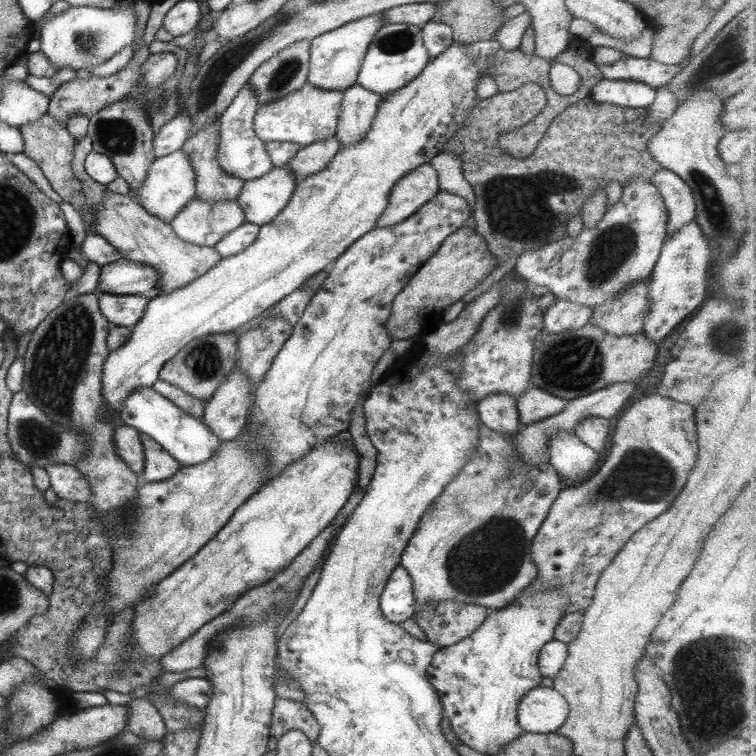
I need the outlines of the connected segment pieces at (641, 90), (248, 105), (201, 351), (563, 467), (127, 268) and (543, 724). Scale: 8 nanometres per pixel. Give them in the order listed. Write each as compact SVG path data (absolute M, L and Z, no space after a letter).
M601 79L590 88L589 97L596 103L642 109L653 102L656 88L634 80Z
M245 83L218 118L217 164L222 171L243 182L263 176L272 167L269 156L265 154L265 143L253 133L253 118L257 107L254 88Z
M233 332L208 334L193 339L163 363L158 379L180 388L192 398L206 402L215 392L215 387L236 364L236 340Z
M572 430L559 431L546 442L547 466L562 479L583 478L597 460L597 452L583 444Z
M117 260L112 264L100 267L97 291L112 295L145 295L148 298L155 294L158 285L158 272L140 263Z
M537 686L519 701L516 717L525 733L556 733L568 717L566 700L553 688Z

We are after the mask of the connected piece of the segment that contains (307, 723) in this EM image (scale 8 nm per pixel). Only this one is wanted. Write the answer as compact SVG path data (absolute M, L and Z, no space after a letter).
M275 697L269 721L269 737L276 741L289 731L301 732L311 743L319 735L318 722L302 703Z

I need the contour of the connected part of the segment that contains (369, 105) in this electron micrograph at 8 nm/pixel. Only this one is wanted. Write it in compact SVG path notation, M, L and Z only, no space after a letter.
M357 84L348 86L342 92L336 132L339 150L365 138L365 132L373 124L373 118L382 100L377 93L365 90Z

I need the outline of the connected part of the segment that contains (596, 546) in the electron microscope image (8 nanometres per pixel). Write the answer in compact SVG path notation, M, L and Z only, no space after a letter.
M657 394L629 406L616 422L615 432L611 436L610 454L603 460L603 464L585 482L565 487L557 493L548 515L531 539L530 557L536 566L535 578L508 604L513 605L521 598L531 597L538 590L554 590L567 603L563 613L583 614L591 605L601 571L638 528L665 512L681 492L698 453L694 424L693 406Z

